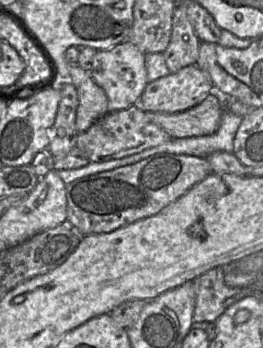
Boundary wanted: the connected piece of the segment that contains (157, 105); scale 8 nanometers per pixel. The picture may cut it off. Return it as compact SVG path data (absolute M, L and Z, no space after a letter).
M197 64L149 82L138 104L146 112L177 113L200 103L214 84Z

